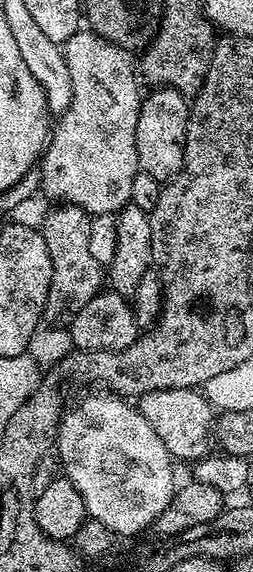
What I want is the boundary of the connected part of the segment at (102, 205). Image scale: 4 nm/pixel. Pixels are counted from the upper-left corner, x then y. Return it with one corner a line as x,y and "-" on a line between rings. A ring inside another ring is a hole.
93,31
75,32
63,50
71,75
71,105
56,120
40,160
41,191
58,204
83,209
90,217
113,215
130,206
131,181
139,170
135,125
143,91
137,88
138,76
134,64
125,60
126,52

